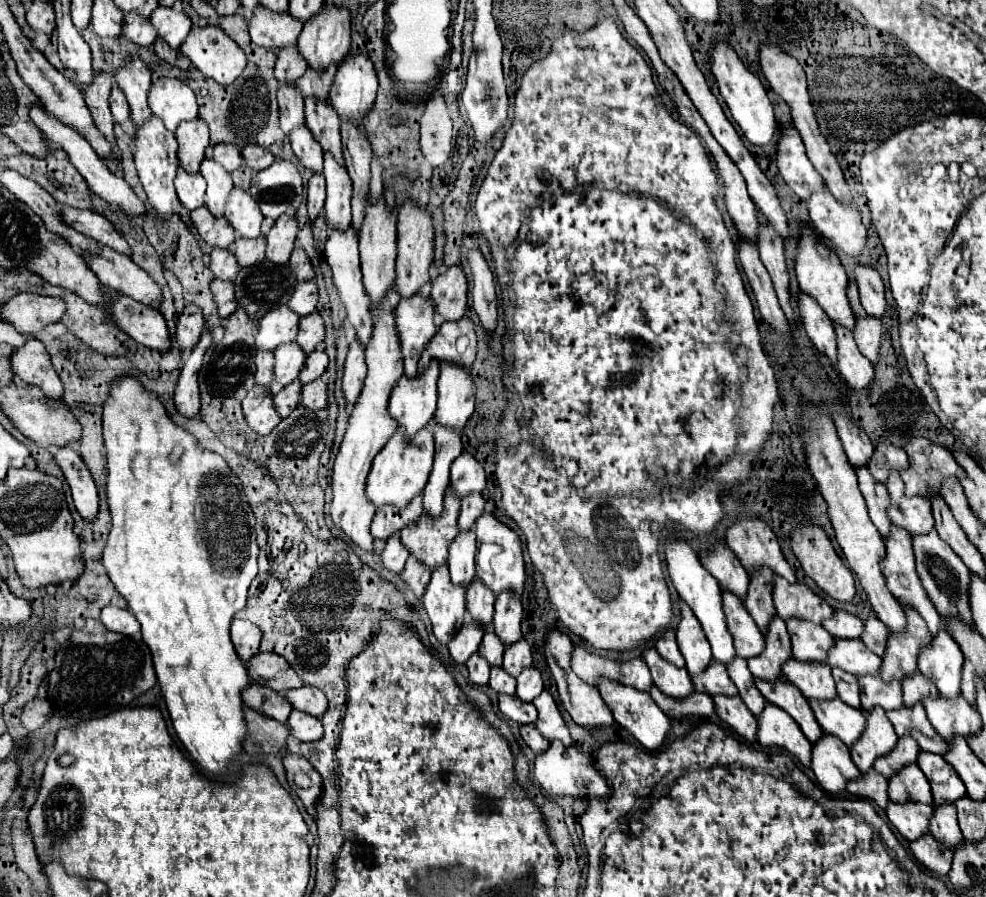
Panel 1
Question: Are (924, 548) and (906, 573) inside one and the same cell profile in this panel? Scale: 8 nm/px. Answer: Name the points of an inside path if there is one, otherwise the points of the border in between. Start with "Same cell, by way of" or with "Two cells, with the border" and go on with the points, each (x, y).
Two cells, with the border (912, 536), (918, 577), (921, 579), (922, 585), (925, 587), (929, 598), (933, 601), (935, 608), (939, 611), (940, 617), (942, 617), (942, 629)

